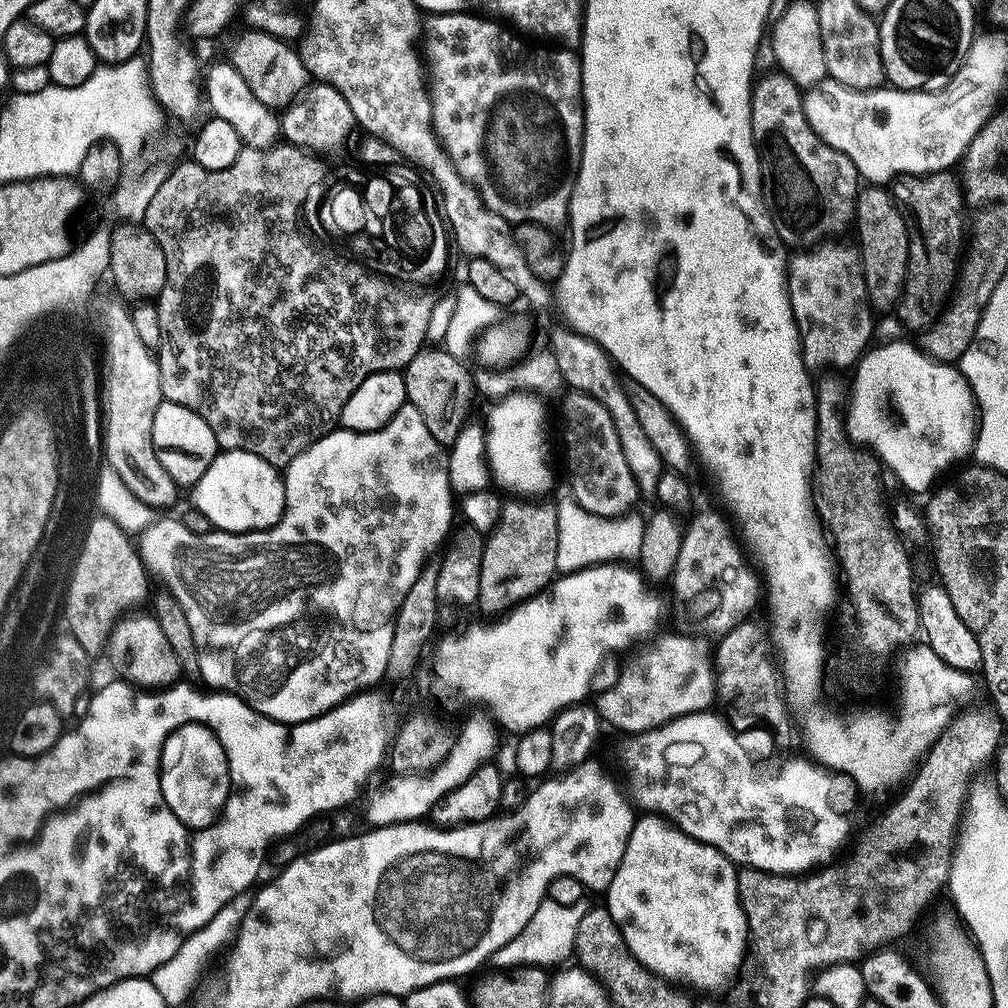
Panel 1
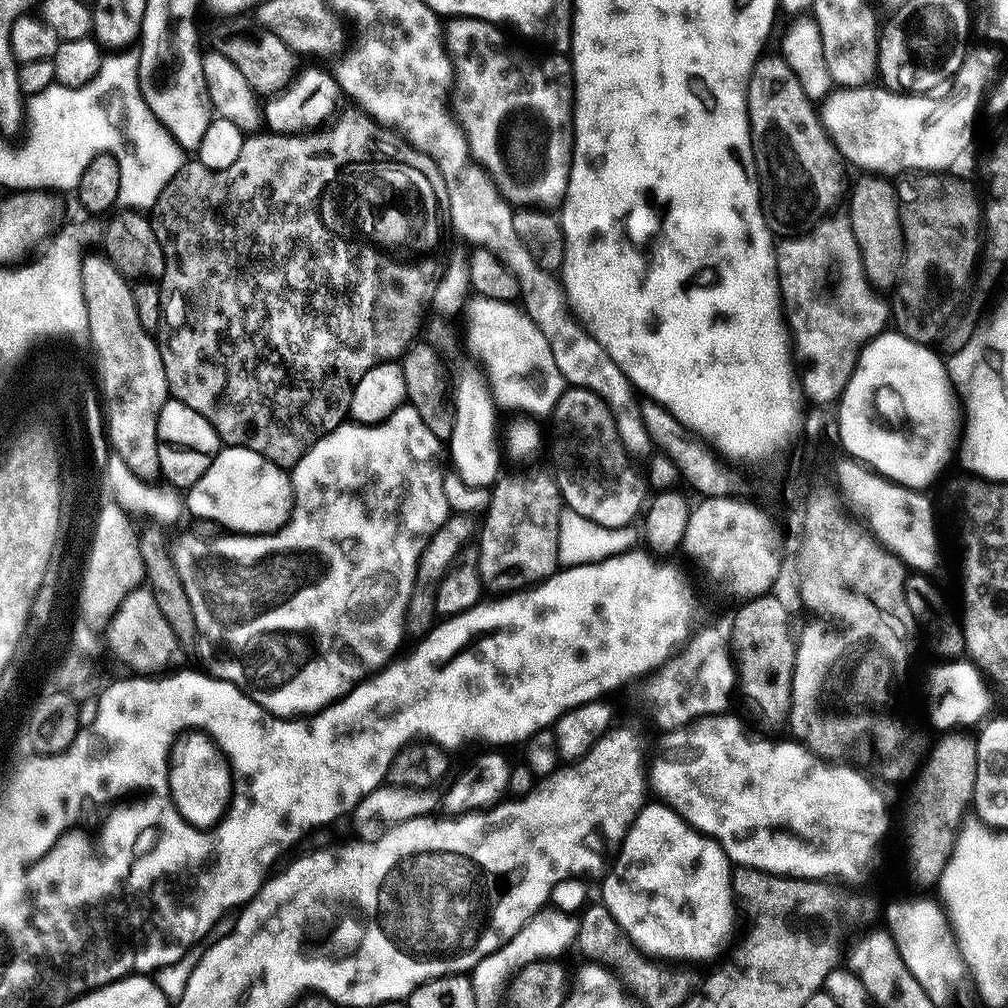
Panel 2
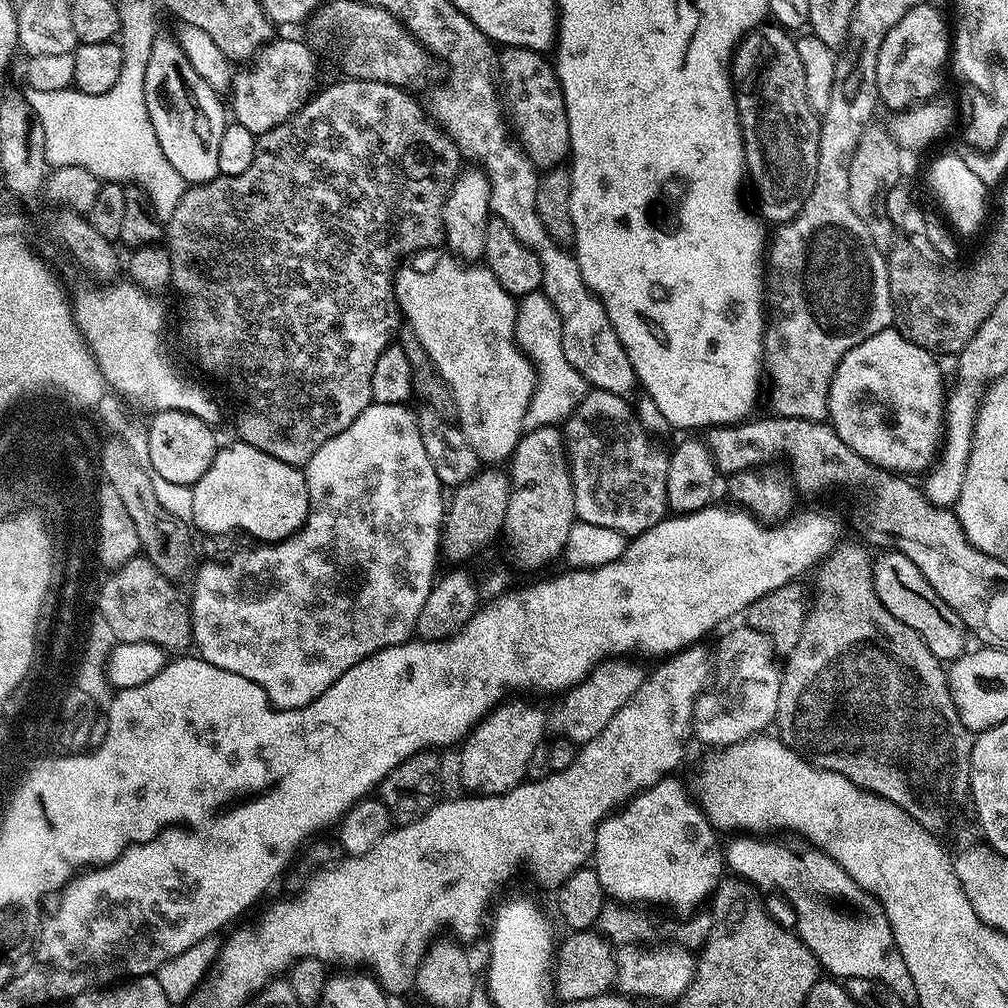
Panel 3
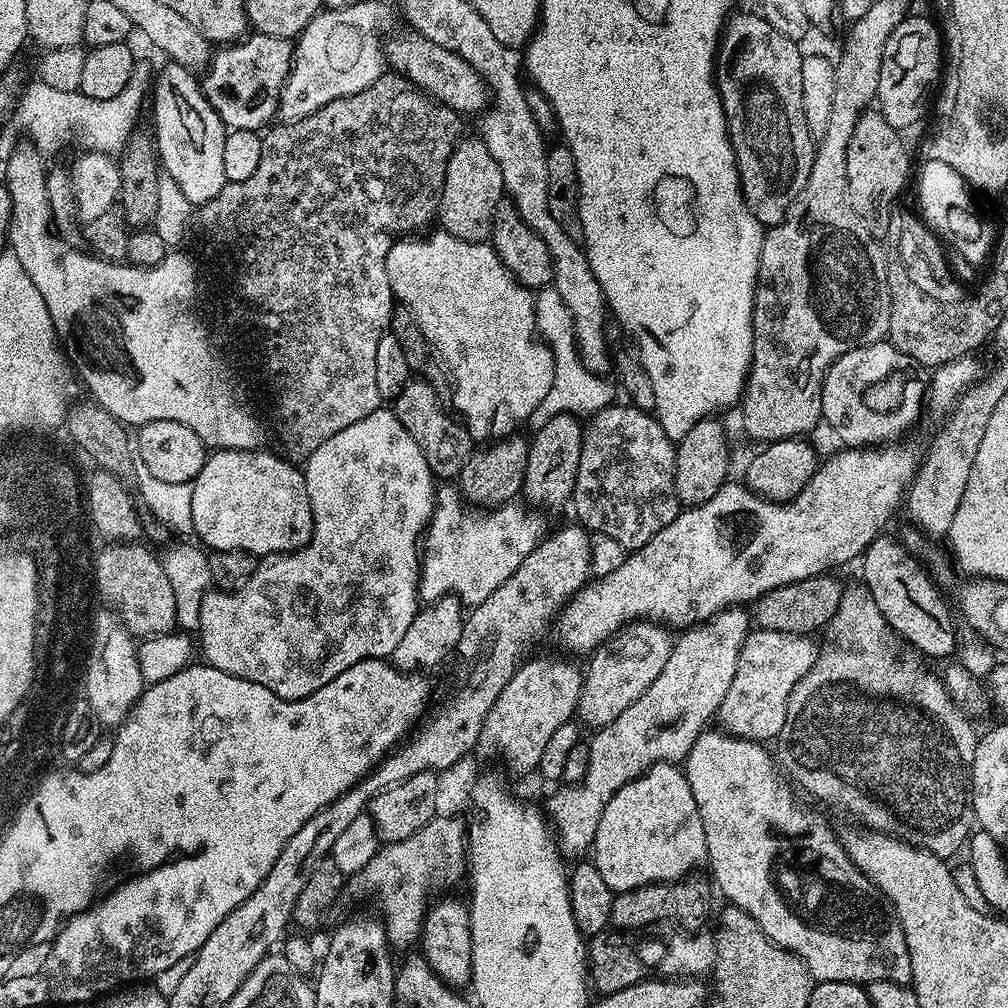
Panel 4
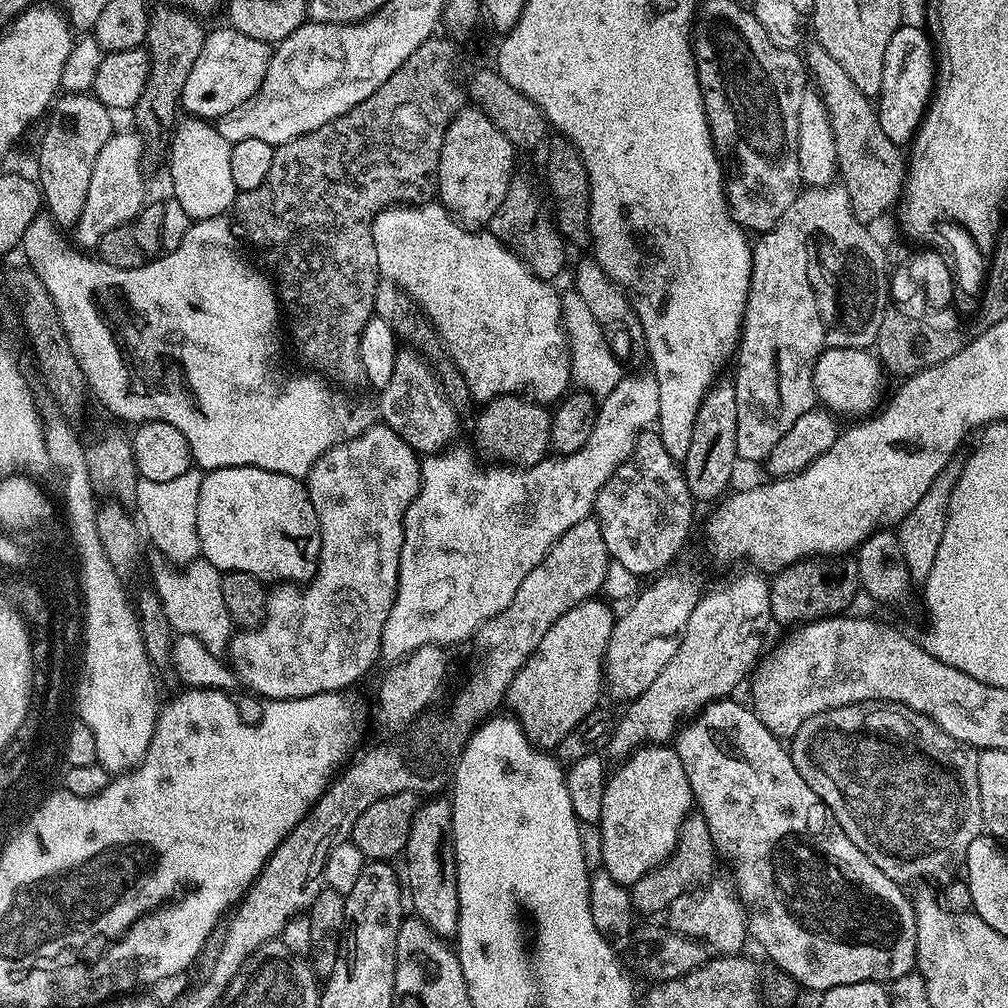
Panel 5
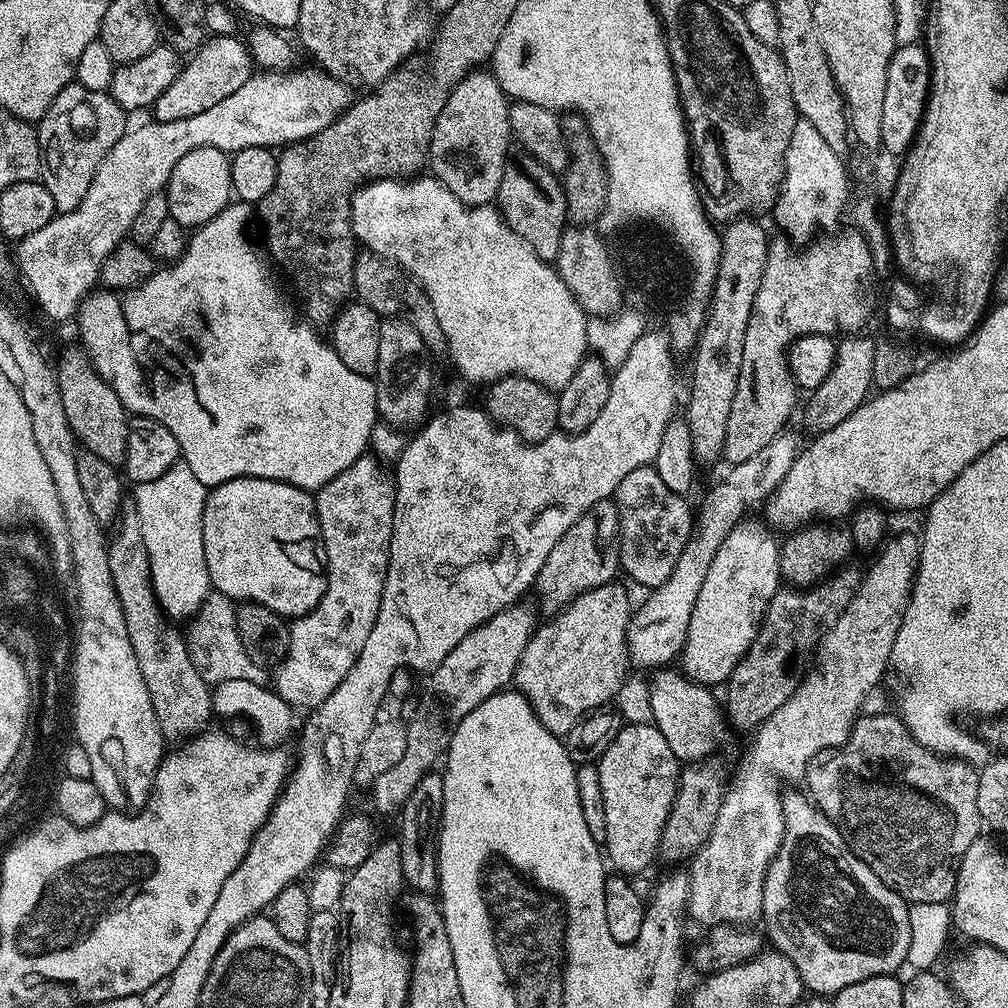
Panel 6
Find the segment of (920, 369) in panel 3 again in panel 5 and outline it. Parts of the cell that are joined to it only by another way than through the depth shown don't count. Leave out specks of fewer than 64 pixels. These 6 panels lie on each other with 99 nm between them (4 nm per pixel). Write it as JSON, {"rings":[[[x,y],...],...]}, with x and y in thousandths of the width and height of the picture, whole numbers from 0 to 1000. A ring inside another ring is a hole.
{"rings":[[[821,345],[810,356],[808,363],[810,396],[830,414],[860,414],[870,408],[878,392],[877,373],[879,374],[877,362],[874,361],[872,353],[864,348],[855,345]]]}

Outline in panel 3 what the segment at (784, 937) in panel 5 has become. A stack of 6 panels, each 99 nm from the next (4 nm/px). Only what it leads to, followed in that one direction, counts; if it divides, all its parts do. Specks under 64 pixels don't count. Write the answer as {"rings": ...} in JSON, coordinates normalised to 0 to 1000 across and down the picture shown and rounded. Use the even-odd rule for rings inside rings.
{"rings":[[[730,831],[720,841],[720,857],[731,870],[747,878],[771,881],[782,888],[790,904],[789,924],[810,947],[810,954],[825,970],[863,970],[878,976],[899,998],[909,996],[907,970],[895,954],[887,927],[875,899],[827,851],[813,841],[764,837],[760,831]]]}

